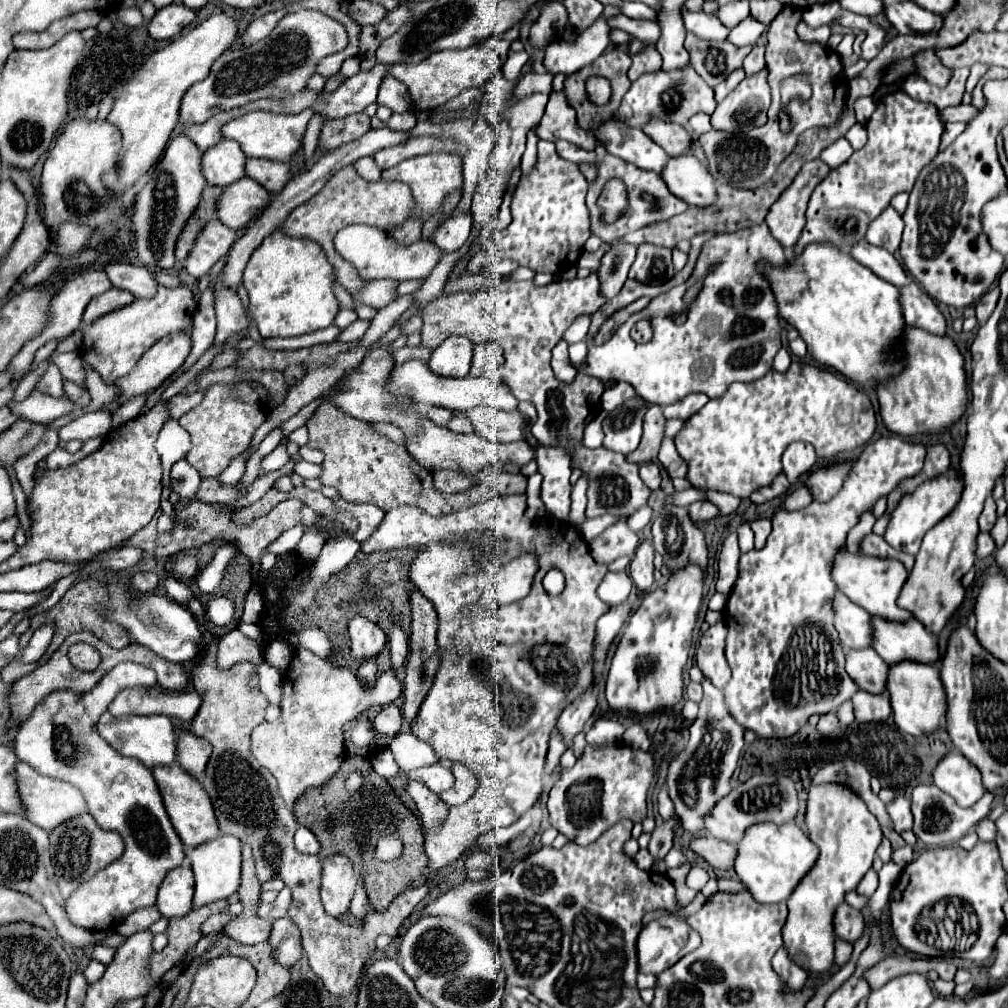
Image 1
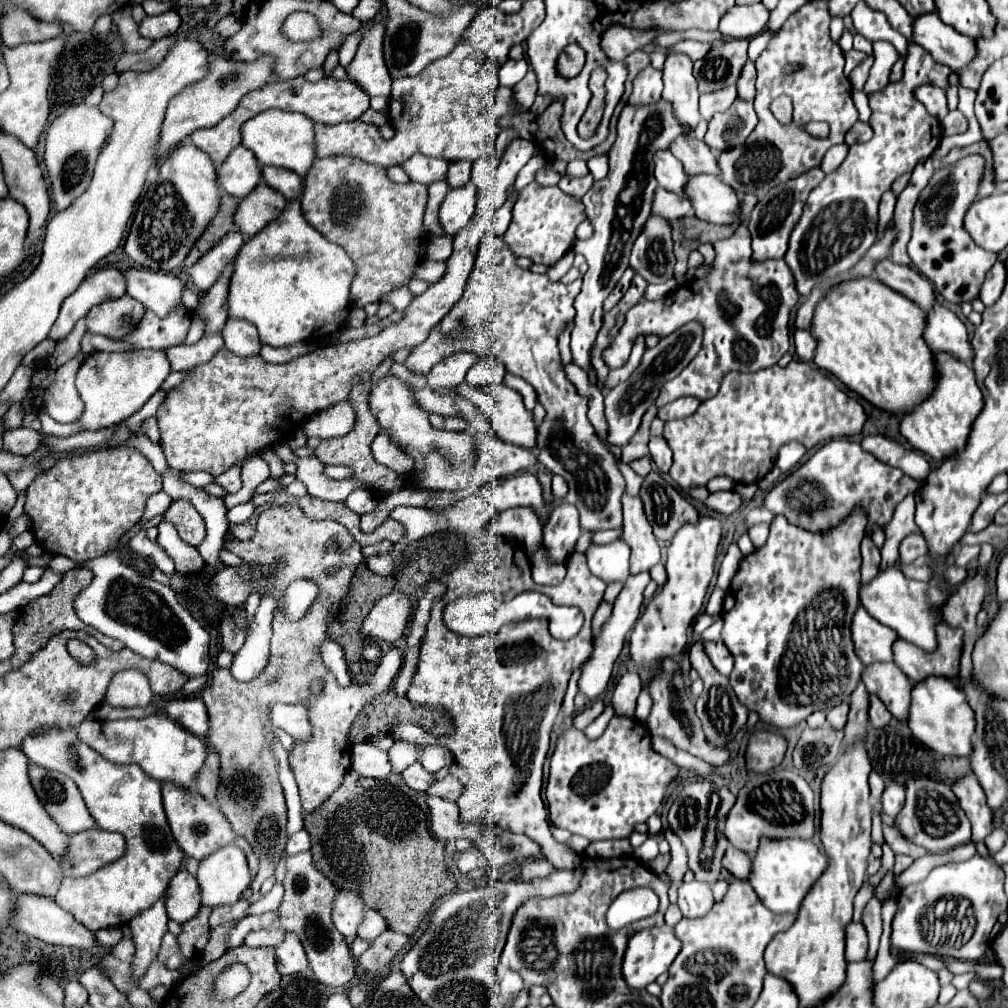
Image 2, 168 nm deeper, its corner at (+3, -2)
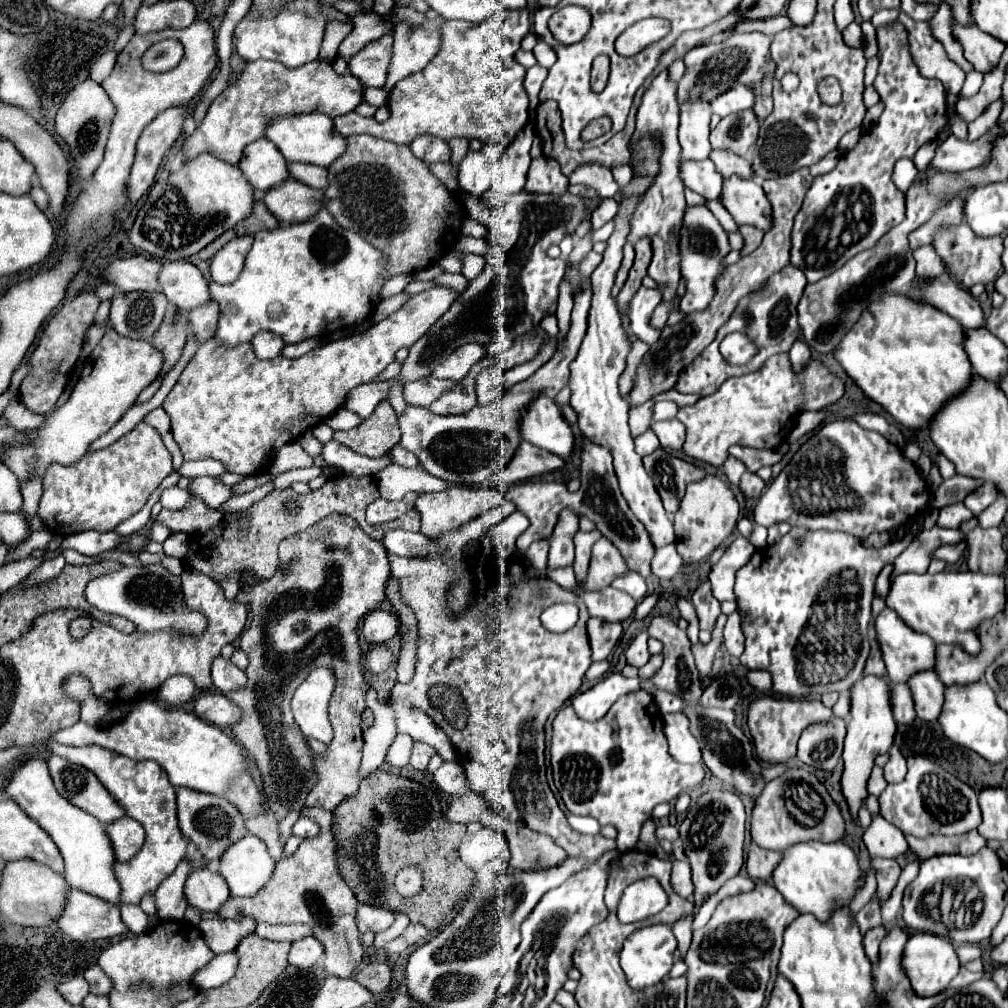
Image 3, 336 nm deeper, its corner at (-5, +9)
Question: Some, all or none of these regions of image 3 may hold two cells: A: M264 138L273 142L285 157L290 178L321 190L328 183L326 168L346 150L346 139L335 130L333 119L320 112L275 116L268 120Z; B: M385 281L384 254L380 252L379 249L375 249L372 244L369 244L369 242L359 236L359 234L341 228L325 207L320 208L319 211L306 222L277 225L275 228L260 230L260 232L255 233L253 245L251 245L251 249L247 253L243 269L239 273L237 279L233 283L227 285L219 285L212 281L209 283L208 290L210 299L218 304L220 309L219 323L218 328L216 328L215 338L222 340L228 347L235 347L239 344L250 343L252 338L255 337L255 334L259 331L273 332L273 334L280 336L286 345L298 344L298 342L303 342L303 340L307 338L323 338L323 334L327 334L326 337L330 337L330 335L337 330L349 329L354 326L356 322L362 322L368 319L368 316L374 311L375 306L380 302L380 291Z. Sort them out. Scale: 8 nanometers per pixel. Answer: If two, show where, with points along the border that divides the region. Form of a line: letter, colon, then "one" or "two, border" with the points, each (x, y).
A: two, border (287, 163), (289, 161), (313, 163), (321, 165), (325, 169)
B: one

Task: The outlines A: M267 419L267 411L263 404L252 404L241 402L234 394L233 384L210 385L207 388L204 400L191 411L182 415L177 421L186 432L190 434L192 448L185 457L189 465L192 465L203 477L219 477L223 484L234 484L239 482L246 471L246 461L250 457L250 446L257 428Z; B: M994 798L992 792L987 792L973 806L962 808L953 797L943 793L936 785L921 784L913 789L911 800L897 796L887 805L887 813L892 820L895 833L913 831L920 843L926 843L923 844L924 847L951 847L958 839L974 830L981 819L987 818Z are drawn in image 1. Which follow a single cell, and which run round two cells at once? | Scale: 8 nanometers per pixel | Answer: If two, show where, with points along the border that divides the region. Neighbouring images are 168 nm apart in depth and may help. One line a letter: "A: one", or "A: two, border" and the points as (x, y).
A: two, border (247, 452), (242, 451), (234, 456), (219, 476)
B: two, border (911, 800), (910, 811), (913, 816), (911, 830)

